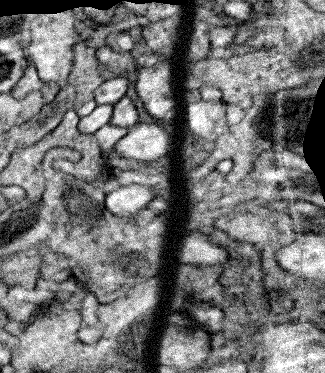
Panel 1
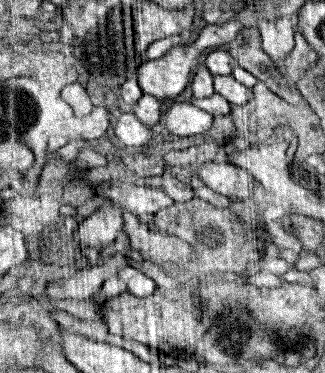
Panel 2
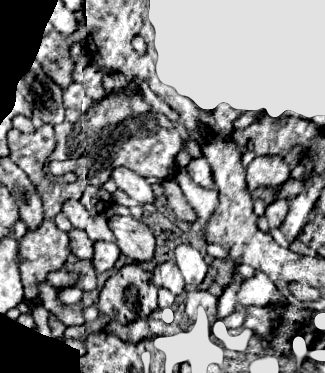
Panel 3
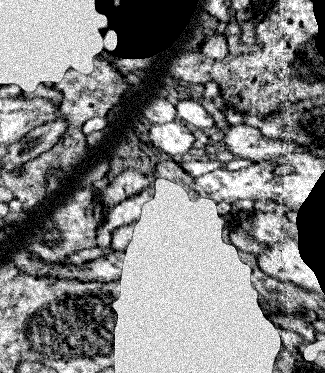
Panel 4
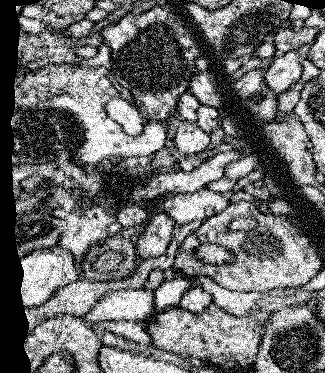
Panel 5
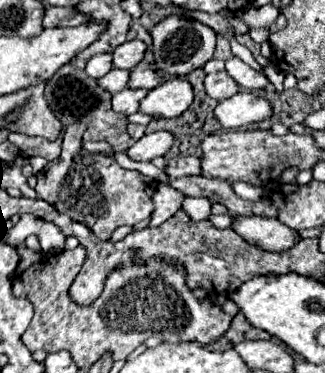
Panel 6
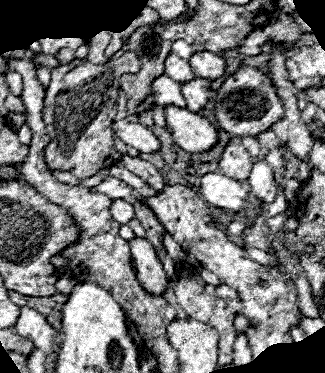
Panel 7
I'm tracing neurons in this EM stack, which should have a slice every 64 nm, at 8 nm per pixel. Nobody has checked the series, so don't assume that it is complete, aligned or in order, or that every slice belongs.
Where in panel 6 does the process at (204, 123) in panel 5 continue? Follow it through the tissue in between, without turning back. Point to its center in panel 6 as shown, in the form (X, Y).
(220, 87)

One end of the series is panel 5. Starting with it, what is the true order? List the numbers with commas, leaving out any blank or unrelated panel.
5, 2, 1, 3, 4, 7, 6

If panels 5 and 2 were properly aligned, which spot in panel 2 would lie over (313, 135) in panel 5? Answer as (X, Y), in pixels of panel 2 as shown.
(317, 114)

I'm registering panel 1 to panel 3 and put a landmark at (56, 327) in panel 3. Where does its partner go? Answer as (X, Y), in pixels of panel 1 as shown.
(125, 8)

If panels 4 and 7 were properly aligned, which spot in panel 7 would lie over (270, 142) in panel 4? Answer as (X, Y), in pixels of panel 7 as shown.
(286, 257)

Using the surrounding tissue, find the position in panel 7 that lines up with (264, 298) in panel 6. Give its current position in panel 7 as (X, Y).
(90, 304)

